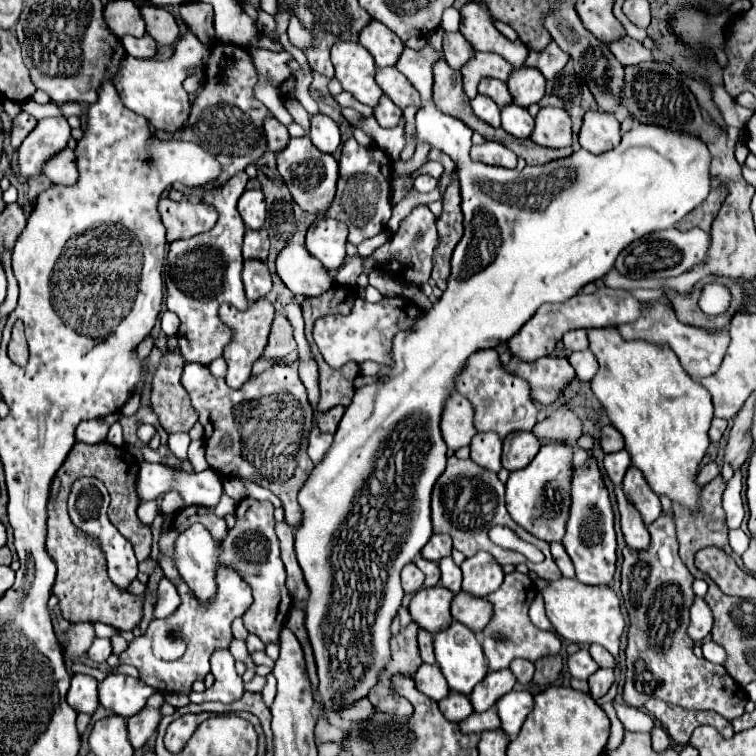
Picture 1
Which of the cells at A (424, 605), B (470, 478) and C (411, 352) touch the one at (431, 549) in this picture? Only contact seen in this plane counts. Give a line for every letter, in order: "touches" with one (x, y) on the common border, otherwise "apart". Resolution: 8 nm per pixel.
A: apart
B: touches (446, 533)
C: touches (425, 543)

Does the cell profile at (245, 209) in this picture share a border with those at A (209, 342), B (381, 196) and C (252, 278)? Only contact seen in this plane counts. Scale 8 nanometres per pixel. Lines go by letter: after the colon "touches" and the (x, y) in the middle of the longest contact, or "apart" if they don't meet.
A: touches (238, 210)
B: apart
C: apart

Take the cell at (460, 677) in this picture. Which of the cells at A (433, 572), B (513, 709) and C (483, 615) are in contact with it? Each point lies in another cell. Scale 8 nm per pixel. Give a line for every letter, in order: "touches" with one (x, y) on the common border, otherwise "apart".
A: apart
B: apart
C: touches (467, 627)

